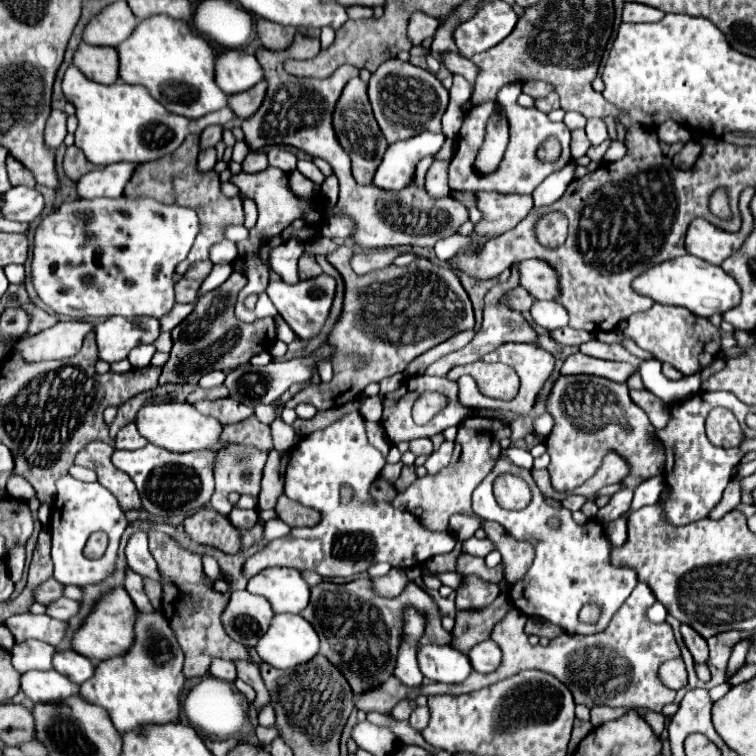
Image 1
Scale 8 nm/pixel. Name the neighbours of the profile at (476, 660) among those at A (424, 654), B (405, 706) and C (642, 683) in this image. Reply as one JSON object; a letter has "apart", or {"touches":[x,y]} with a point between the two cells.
{"A":{"touches":[469,662]},"B":"apart","C":{"touches":[499,662]}}

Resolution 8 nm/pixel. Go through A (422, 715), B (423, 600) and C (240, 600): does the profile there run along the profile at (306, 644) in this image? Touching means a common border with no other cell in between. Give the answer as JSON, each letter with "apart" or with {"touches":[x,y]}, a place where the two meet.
{"A":"apart","B":{"touches":[313,629]},"C":{"touches":[265,632]}}

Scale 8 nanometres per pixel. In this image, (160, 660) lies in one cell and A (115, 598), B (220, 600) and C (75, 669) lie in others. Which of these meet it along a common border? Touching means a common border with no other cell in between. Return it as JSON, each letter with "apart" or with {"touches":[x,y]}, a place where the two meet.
{"A":{"touches":[128,647]},"B":{"touches":[177,641]},"C":{"touches":[91,676]}}

